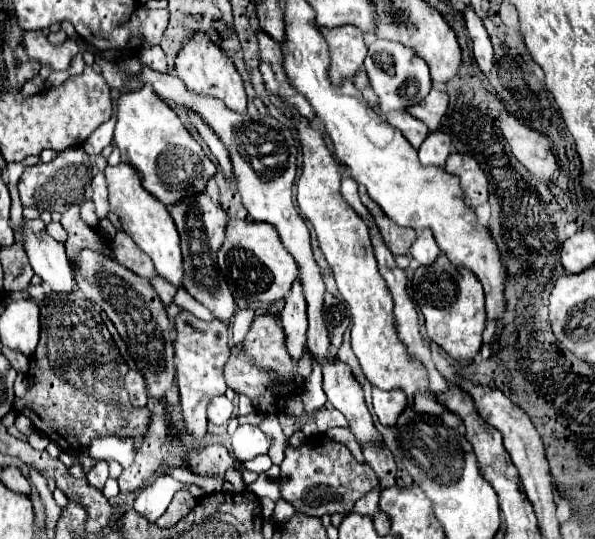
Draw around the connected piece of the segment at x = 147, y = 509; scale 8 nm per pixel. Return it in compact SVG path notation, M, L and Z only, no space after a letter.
M159 477L157 481L153 481L149 487L145 487L137 499L135 499L135 511L141 513L145 519L149 519L151 523L155 523L165 509L169 507L173 495L181 489L187 489L193 497L201 497L205 491L197 485L189 485L189 483L181 483L175 481L173 477Z

